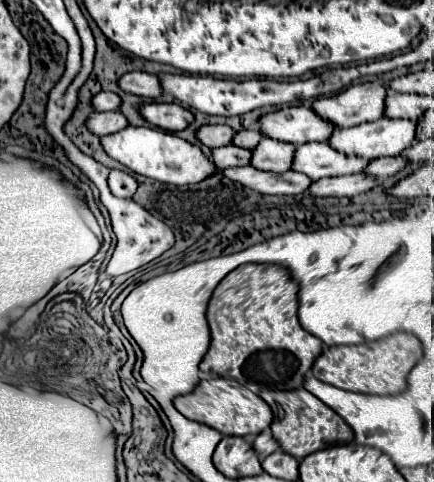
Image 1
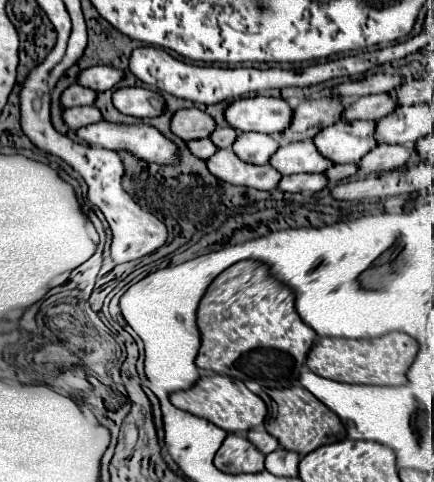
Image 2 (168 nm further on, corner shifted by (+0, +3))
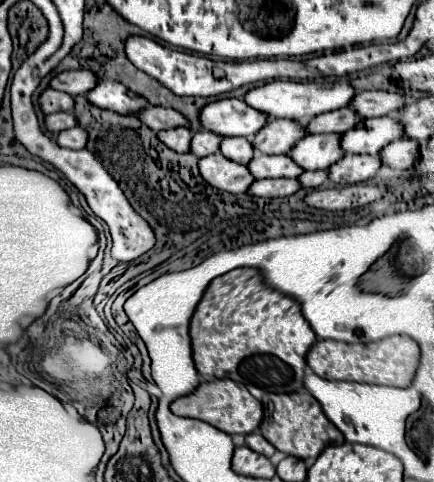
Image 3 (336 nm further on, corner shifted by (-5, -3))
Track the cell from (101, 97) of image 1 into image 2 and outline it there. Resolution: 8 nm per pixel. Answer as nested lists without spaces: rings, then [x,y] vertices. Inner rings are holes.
[[[71,85],[63,97],[61,97],[61,105],[63,107],[77,107],[77,105],[93,105],[93,101],[97,101],[97,91],[87,89],[83,85]]]

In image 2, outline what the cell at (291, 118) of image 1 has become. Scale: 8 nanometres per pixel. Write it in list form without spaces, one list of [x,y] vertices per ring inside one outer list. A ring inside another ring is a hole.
[[[253,97],[237,99],[225,111],[225,119],[237,131],[255,131],[267,135],[281,135],[291,125],[293,109],[285,99]]]

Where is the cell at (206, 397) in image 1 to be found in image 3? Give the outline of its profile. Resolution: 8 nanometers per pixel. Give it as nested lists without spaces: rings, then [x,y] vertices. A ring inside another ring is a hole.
[[[214,379],[214,381],[200,383],[194,393],[178,397],[176,401],[172,401],[170,411],[178,417],[194,417],[194,419],[206,421],[206,423],[218,427],[220,431],[224,431],[228,435],[234,435],[234,433],[248,435],[254,429],[258,429],[258,425],[262,421],[260,401],[254,399],[244,385],[238,385],[230,379]]]

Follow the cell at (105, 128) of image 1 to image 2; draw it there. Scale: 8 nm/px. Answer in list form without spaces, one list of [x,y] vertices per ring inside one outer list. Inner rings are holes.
[[[87,105],[87,107],[71,107],[63,111],[63,121],[71,127],[71,129],[81,129],[93,123],[103,121],[103,115],[99,113],[99,109],[95,105]]]

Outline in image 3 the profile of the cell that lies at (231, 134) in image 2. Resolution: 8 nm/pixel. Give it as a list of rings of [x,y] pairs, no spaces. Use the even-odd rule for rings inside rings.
[[[210,131],[194,133],[192,143],[190,143],[190,153],[192,155],[204,157],[204,155],[210,155],[210,153],[216,153],[216,151],[220,151],[220,137],[216,137]]]

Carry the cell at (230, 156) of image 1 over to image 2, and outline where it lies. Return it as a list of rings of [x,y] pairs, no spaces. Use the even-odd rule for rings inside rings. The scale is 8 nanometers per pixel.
[[[199,139],[199,141],[189,141],[187,147],[191,149],[191,153],[195,153],[199,159],[207,159],[207,157],[213,157],[219,147],[211,141],[211,139]]]

